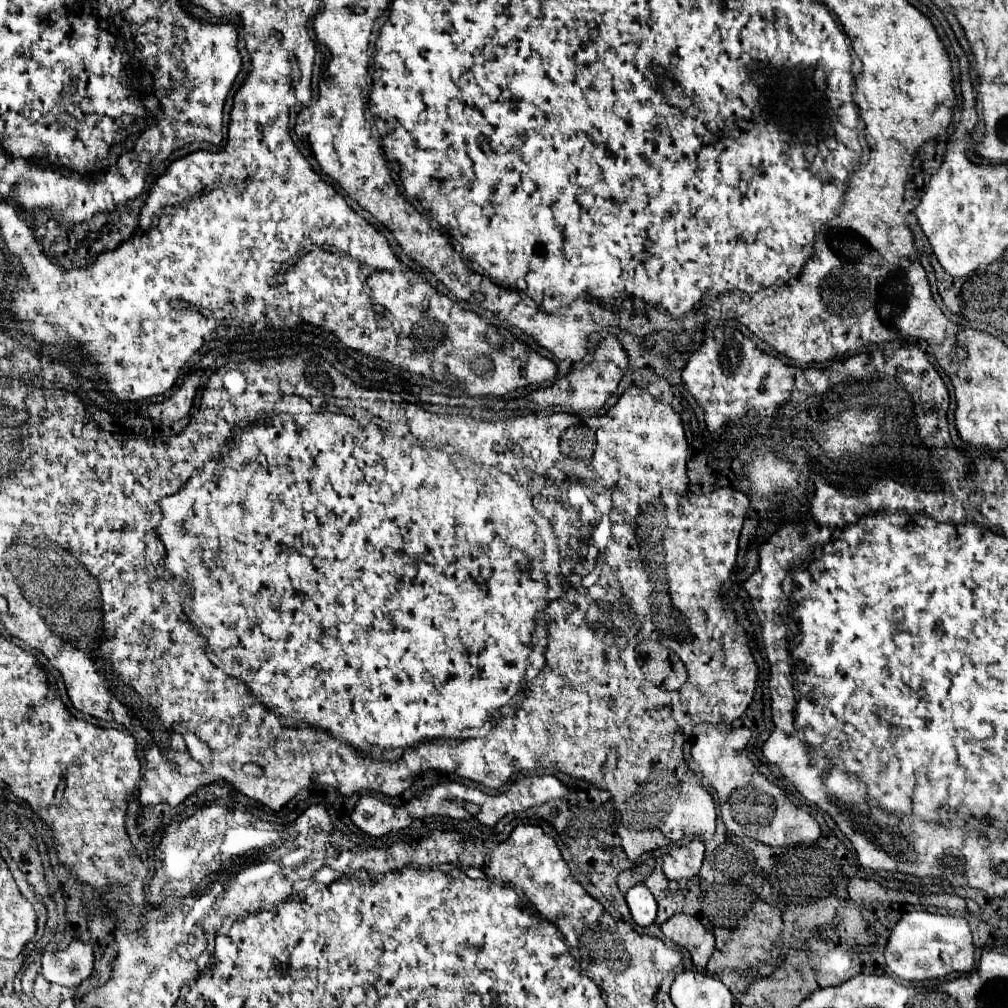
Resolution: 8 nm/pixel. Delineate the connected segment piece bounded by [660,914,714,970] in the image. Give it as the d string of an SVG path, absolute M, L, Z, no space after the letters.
M676 914L672 918L676 920L666 920L660 930L678 946L684 946L690 952L694 966L702 970L714 952L714 934L690 914Z

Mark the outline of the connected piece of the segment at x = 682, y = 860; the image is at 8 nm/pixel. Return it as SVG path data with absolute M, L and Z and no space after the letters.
M694 840L686 846L672 848L662 862L662 870L666 878L670 880L682 880L682 878L692 878L704 860L704 844L700 840Z

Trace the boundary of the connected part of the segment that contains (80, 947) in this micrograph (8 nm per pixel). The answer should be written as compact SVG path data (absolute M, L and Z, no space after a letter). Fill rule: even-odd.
M74 940L62 952L42 955L42 974L48 982L77 987L94 969L93 946Z

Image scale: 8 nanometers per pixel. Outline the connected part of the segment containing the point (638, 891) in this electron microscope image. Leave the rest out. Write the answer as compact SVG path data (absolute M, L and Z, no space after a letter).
M636 884L626 892L626 904L638 926L650 926L656 920L656 900L644 884Z

